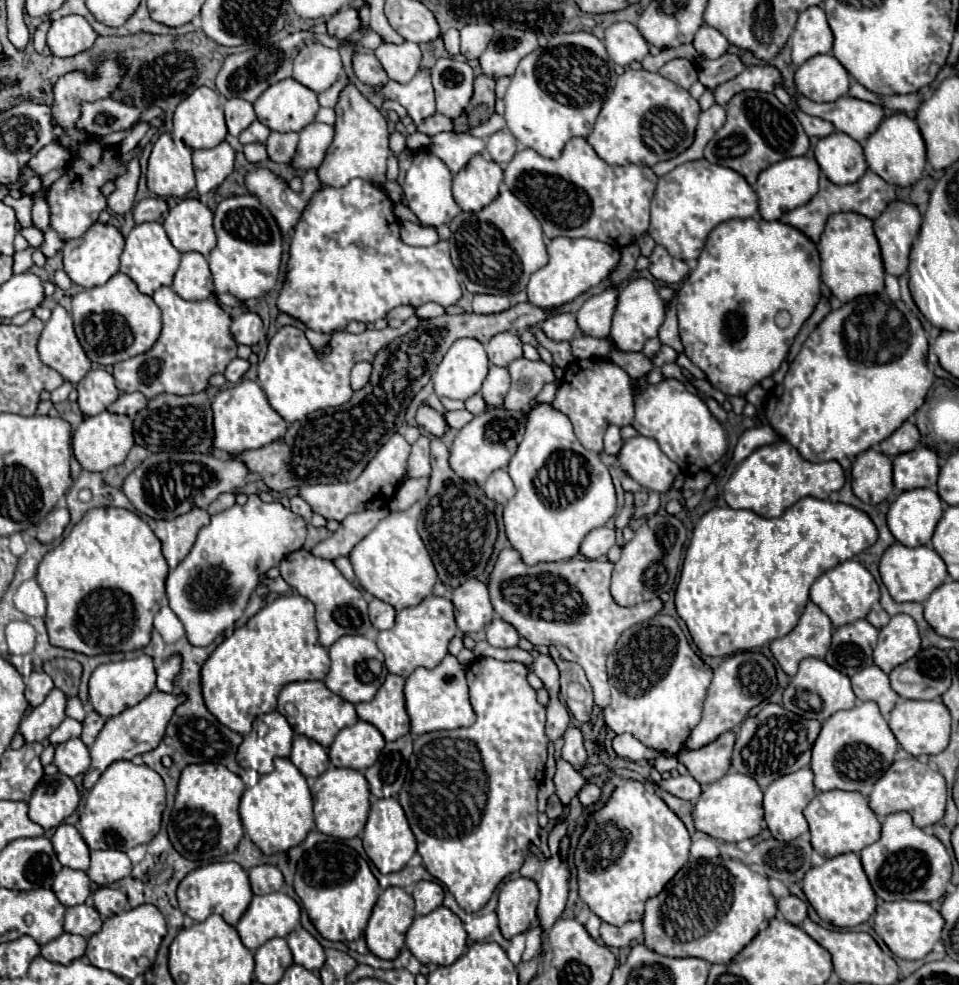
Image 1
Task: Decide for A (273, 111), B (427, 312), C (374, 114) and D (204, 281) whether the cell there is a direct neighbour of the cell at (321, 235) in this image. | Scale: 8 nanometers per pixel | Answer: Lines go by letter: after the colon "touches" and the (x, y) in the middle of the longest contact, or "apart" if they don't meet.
A: apart
B: touches (431, 301)
C: touches (350, 180)
D: apart

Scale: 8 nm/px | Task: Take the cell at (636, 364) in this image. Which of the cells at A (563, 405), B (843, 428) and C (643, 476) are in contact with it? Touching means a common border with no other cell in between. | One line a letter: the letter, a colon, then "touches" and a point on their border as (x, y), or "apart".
A: touches (621, 368)
B: apart
C: apart

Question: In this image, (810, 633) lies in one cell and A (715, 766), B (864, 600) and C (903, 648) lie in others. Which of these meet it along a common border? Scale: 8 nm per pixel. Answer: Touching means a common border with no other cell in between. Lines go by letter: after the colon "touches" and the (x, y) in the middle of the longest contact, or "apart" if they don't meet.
A: apart
B: touches (823, 612)
C: apart

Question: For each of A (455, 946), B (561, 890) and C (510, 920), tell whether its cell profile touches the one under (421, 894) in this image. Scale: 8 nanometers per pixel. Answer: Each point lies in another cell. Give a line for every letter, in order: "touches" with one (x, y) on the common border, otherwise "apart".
A: touches (429, 912)
B: apart
C: apart

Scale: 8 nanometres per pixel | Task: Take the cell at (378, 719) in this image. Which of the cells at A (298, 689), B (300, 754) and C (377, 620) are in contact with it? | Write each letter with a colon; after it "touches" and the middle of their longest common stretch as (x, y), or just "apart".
A: touches (356, 712)
B: apart
C: apart

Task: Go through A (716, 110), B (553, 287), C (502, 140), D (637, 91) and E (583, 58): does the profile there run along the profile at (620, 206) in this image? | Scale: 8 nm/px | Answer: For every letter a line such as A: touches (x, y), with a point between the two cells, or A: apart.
A: touches (654, 173)
B: touches (585, 237)
C: touches (513, 157)
D: touches (613, 164)
E: touches (561, 151)

